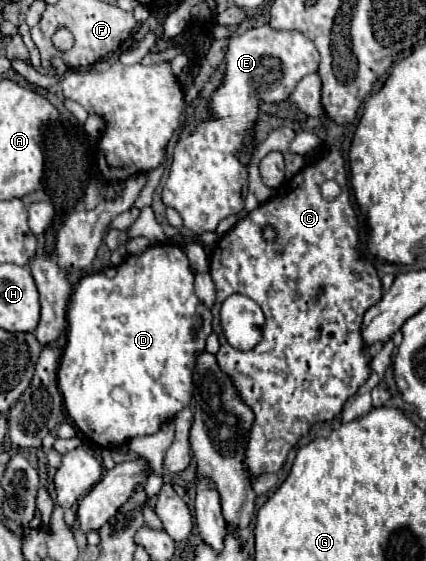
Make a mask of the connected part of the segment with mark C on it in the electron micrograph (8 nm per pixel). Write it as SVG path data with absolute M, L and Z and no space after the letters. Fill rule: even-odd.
M328 147L328 153L324 157L320 157L316 163L310 163L306 167L302 167L290 181L286 181L276 193L272 199L268 199L266 203L262 203L260 207L256 207L252 213L248 213L244 219L240 219L218 243L218 247L214 249L214 255L212 255L212 263L210 263L210 275L214 279L214 285L216 285L216 303L212 307L212 313L214 313L214 333L218 335L218 341L220 341L220 351L216 353L216 361L220 365L220 369L234 381L234 387L238 389L238 395L242 397L242 401L246 401L246 405L250 405L250 409L254 411L254 425L250 429L250 437L248 437L248 445L246 445L246 473L250 473L250 479L258 479L260 475L266 475L266 473L278 473L288 457L288 451L296 445L296 441L308 433L308 429L312 427L310 423L320 423L320 417L322 421L330 421L334 419L342 405L346 403L346 399L350 395L356 395L358 387L362 387L366 383L366 379L370 377L372 369L370 369L370 359L368 359L368 345L364 343L362 339L362 317L366 313L366 309L370 309L372 305L376 305L382 297L382 283L378 279L378 273L374 269L374 265L360 257L360 235L358 235L358 219L356 219L356 213L354 213L354 207L352 207L352 201L350 201L350 191L348 191L348 175L346 175L346 163L344 163L344 157L342 157L342 151L336 149L336 147ZM326 179L334 179L338 181L342 193L334 199L334 201L324 201L322 195L320 195L320 185L326 181ZM266 227L272 227L276 229L276 239L274 241L266 241L264 239L264 229ZM276 251L282 251L282 257L276 257ZM232 293L242 293L250 299L254 299L264 315L266 315L266 323L264 323L264 331L262 331L262 341L250 349L250 351L238 351L234 347L230 347L226 343L226 337L220 335L220 319L218 319L218 313L220 313L220 305L226 297L230 297Z

